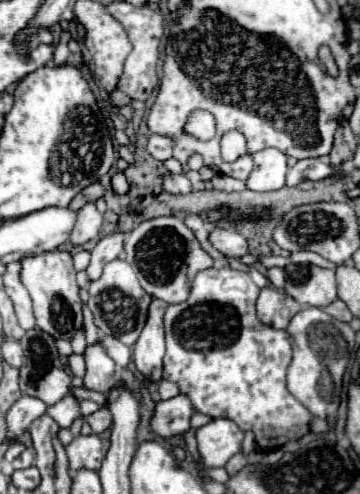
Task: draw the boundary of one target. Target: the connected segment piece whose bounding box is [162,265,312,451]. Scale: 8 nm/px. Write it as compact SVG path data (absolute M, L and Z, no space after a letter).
M212 267L196 275L192 293L184 303L168 305L164 315L166 355L162 379L174 381L186 393L196 411L210 417L230 417L242 431L252 431L260 451L272 451L310 431L310 411L286 389L286 367L292 357L288 333L264 325L256 317L260 289L246 271L232 267Z

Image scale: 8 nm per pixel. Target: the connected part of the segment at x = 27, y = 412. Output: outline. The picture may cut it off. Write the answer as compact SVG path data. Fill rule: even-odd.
M26 395L26 397L18 399L14 403L14 407L10 409L10 413L6 415L6 419L8 419L8 437L22 435L36 417L46 413L46 409L48 409L48 405L38 397L28 397Z

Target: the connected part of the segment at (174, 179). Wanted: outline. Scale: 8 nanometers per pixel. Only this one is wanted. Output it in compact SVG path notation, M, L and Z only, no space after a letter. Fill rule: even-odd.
M168 173L168 175L164 175L162 181L164 181L164 183L162 183L162 185L164 185L164 191L168 191L168 193L172 193L172 195L186 195L186 193L192 191L190 181L188 181L184 175Z

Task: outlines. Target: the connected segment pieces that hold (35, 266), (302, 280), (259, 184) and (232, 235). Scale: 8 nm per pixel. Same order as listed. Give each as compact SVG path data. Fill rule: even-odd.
M54 249L54 251L44 251L40 255L28 255L20 259L20 265L22 265L20 279L34 303L36 325L42 331L50 333L52 337L72 339L72 335L84 323L82 323L82 301L78 297L78 285L76 285L76 269L72 269L70 251Z
M288 263L286 273L286 293L302 305L326 307L336 299L336 279L332 269L322 269L316 265L296 265Z
M262 149L252 155L254 169L246 179L246 187L252 191L276 191L284 187L288 157L278 149Z
M214 227L210 231L210 241L228 257L242 257L248 253L248 241L232 227Z

